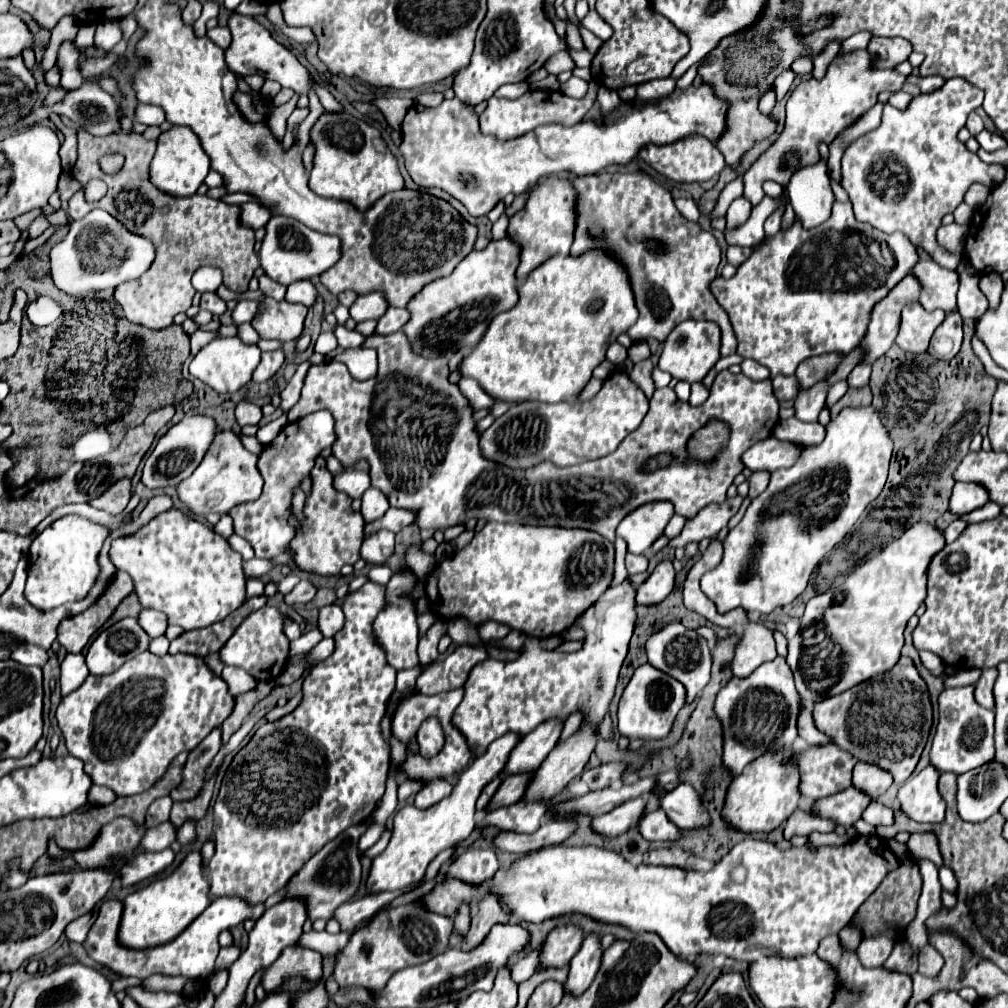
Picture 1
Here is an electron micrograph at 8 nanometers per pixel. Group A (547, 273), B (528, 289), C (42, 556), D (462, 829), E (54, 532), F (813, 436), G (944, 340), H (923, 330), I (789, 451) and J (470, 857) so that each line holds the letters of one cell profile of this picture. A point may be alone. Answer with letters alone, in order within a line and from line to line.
A B
C E
D
F
G
H
I
J

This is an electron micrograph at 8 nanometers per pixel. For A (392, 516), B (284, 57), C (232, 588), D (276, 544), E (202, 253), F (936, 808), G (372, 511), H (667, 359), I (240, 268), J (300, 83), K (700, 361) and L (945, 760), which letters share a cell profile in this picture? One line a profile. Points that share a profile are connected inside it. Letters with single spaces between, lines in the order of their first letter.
A
B J
C
D
E I
F
G
H K
L

